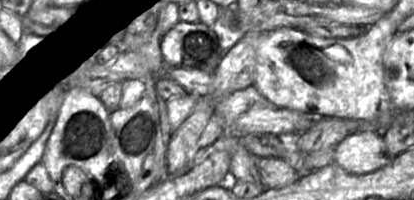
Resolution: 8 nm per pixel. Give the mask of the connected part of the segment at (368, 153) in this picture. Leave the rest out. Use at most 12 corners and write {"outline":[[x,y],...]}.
{"outline":[[362,131],[335,145],[333,161],[362,175],[391,159],[382,133]]}

